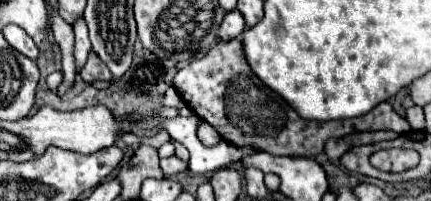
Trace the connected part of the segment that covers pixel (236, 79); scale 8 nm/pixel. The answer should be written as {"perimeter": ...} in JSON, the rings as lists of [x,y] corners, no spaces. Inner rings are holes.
{"perimeter":[[[241,37],[233,41],[219,41],[203,59],[183,67],[175,79],[175,89],[193,109],[193,113],[207,121],[217,133],[233,145],[253,145],[271,155],[299,155],[313,157],[323,151],[323,145],[331,137],[345,137],[357,131],[377,131],[391,129],[397,133],[411,131],[411,125],[399,117],[389,103],[379,103],[367,115],[355,119],[337,119],[337,121],[307,121],[297,115],[297,111],[275,91],[265,87],[261,79],[251,71],[245,55]]]}

